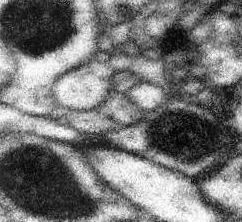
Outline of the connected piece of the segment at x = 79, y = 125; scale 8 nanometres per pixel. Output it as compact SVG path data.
M57 105L53 111L51 111L50 118L54 118L59 121L62 113L67 118L67 123L71 125L77 131L90 135L103 135L112 131L117 126L113 119L107 117L106 113L102 113L99 110L64 110Z

